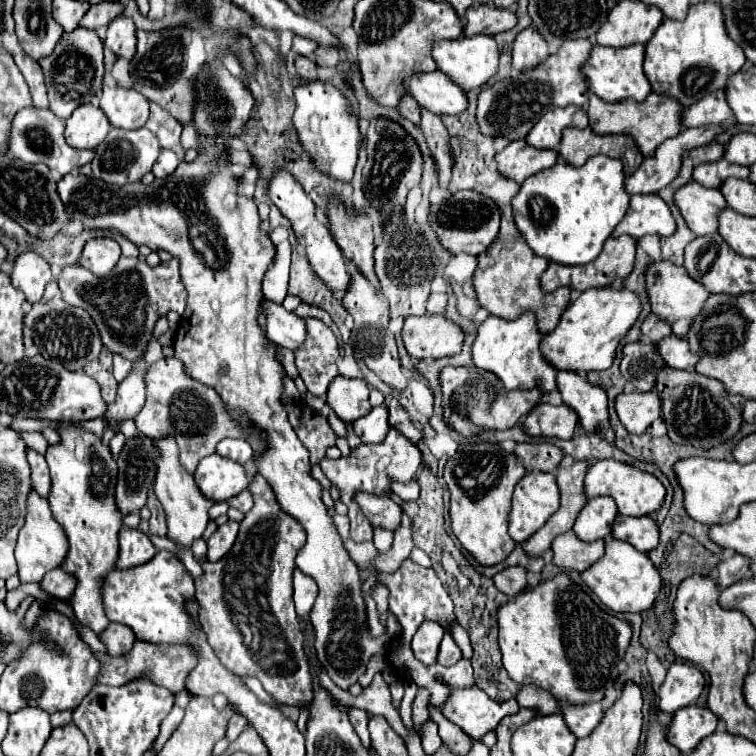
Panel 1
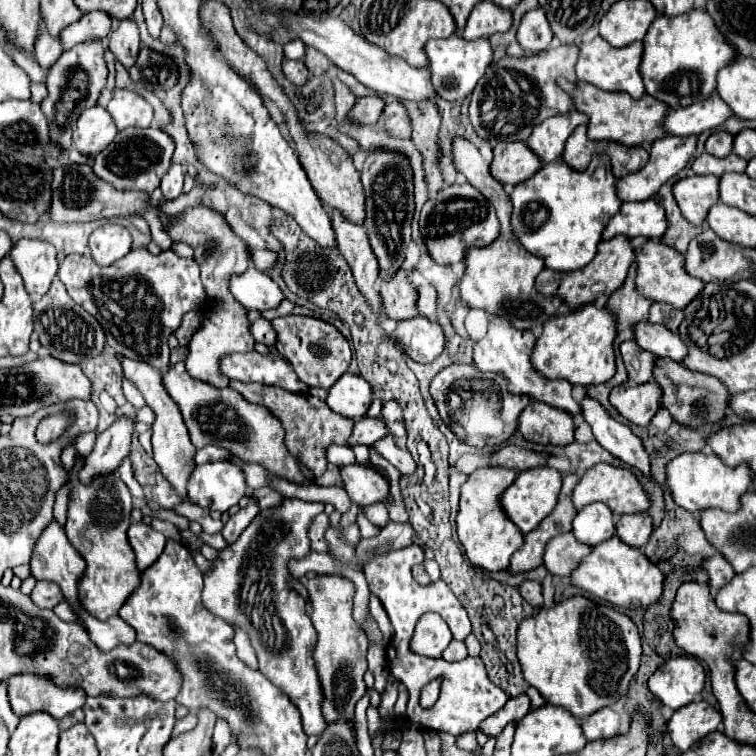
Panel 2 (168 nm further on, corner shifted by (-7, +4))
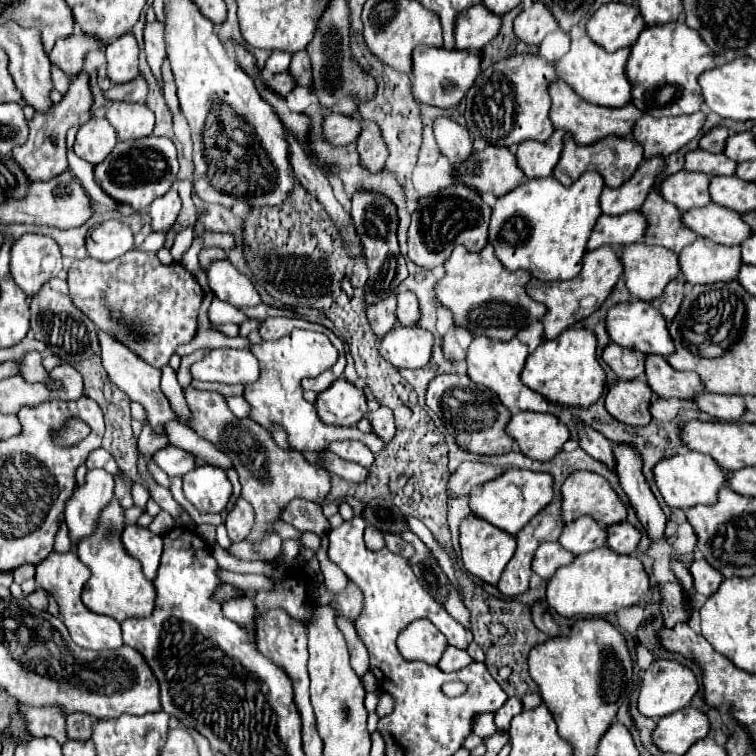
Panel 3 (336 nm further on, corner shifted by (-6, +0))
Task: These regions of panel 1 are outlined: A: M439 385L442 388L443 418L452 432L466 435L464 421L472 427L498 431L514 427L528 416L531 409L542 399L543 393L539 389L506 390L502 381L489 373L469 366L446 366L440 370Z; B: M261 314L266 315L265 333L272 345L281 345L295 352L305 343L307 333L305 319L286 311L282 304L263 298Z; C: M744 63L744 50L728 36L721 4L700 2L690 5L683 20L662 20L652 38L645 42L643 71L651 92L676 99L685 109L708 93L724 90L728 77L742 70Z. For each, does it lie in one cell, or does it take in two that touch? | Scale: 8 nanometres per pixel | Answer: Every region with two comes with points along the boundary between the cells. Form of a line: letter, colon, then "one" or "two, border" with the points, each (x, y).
A: one
B: one
C: one

